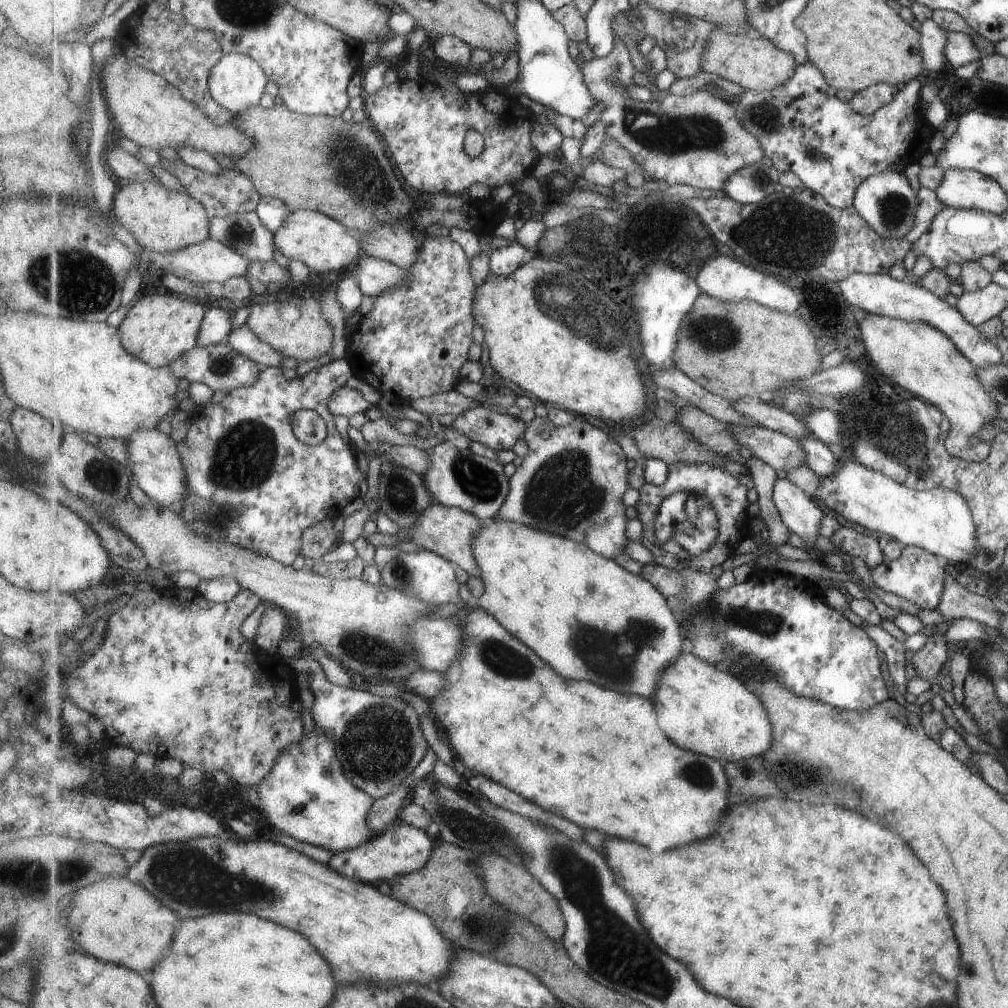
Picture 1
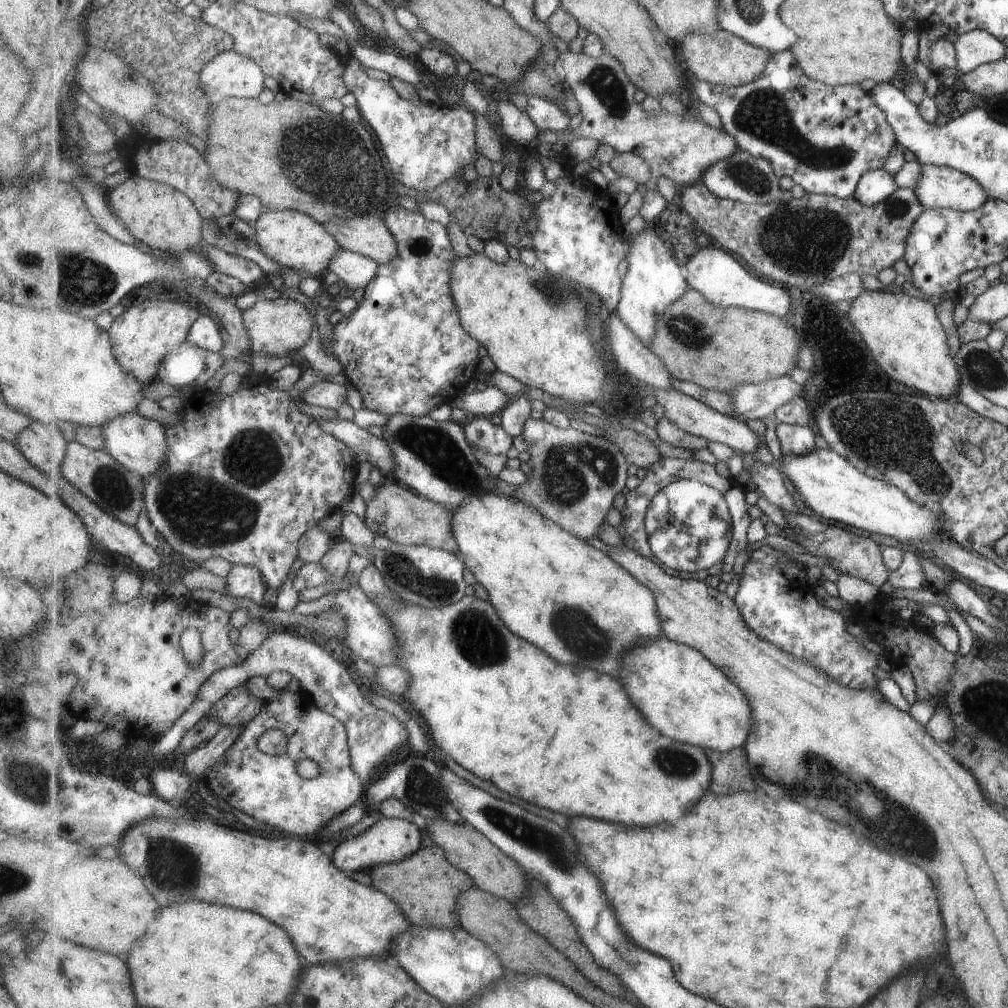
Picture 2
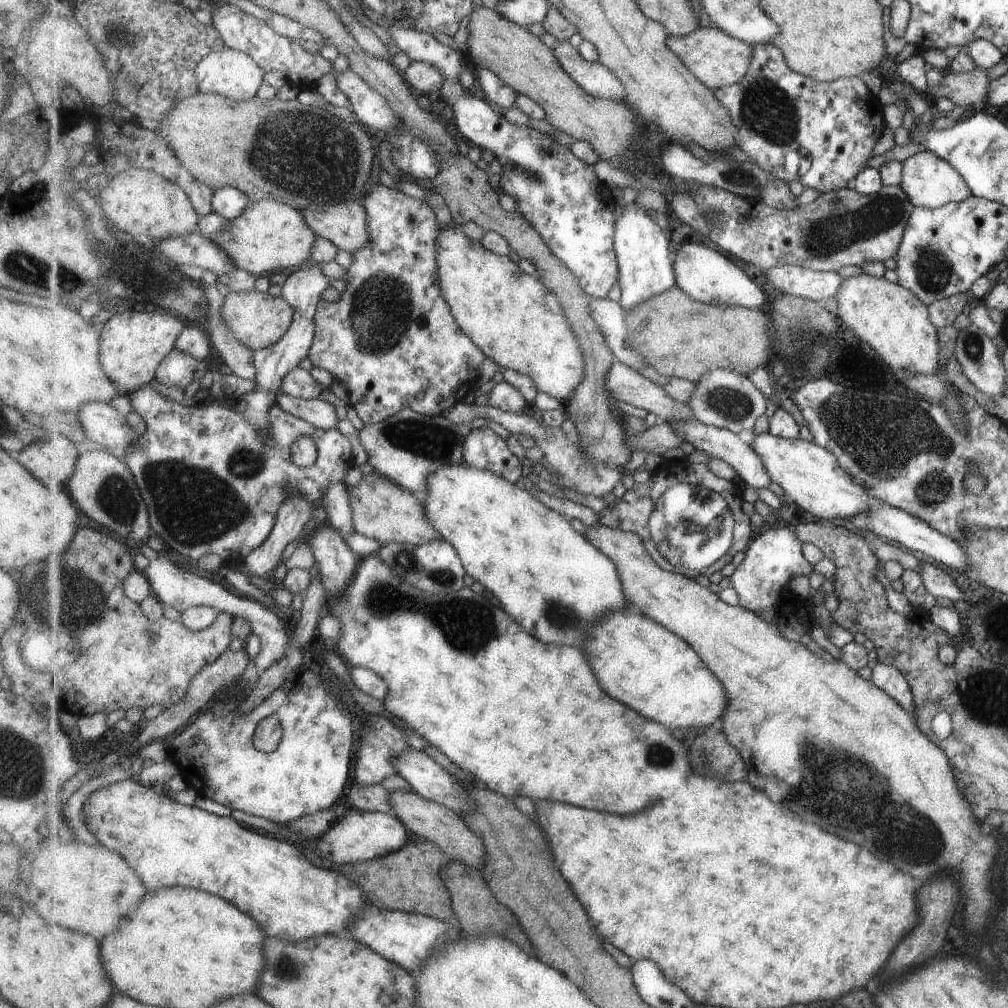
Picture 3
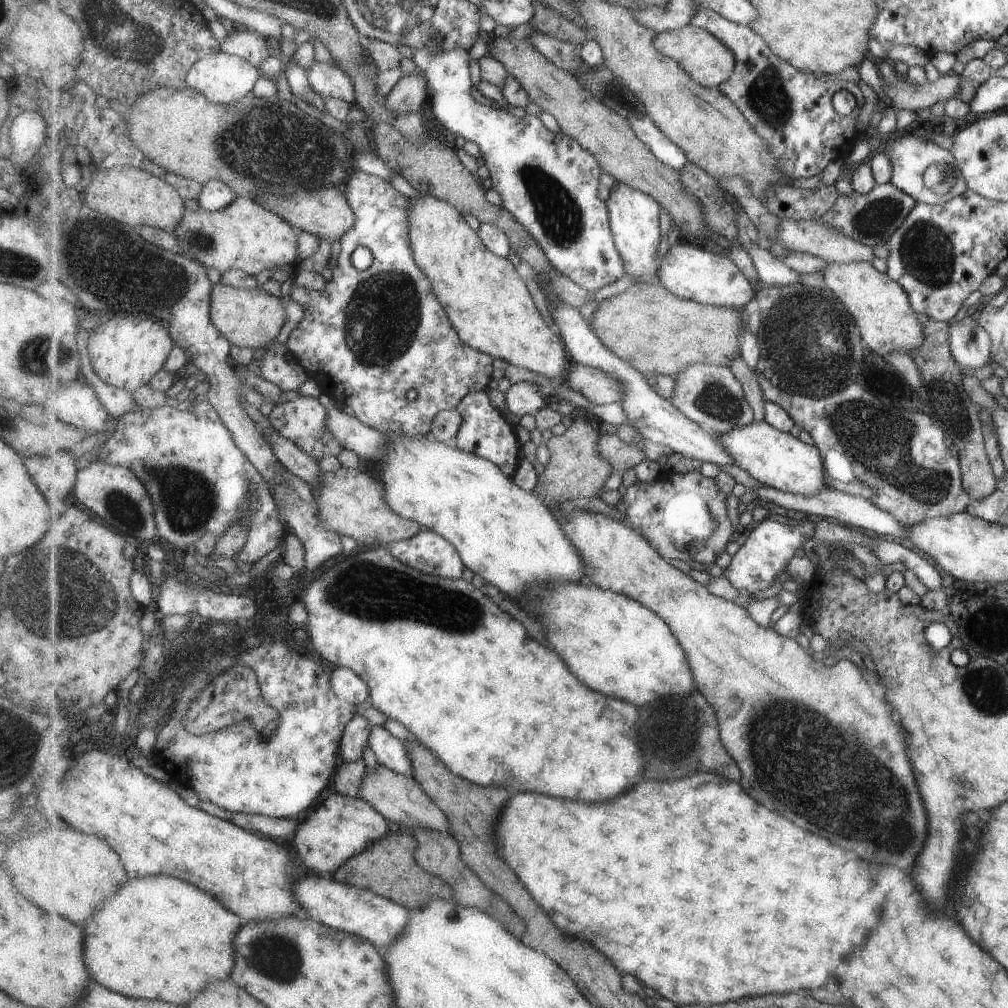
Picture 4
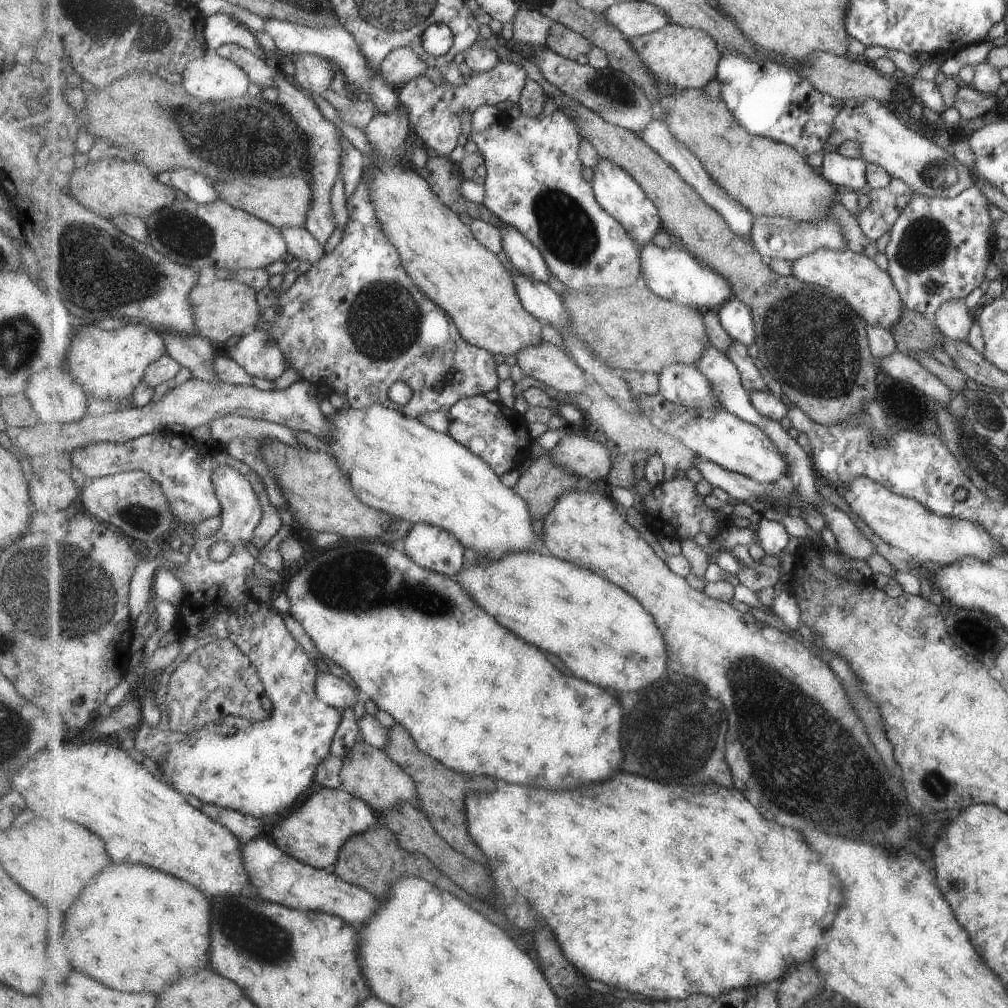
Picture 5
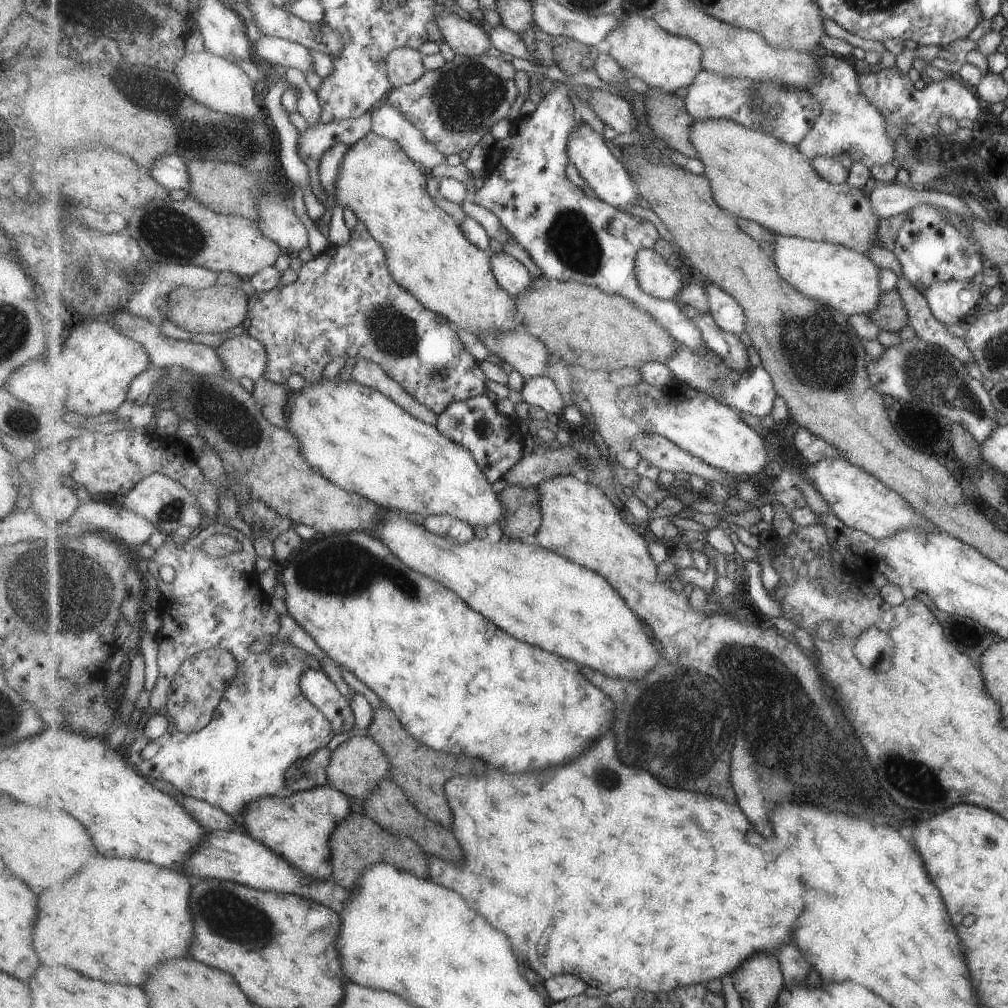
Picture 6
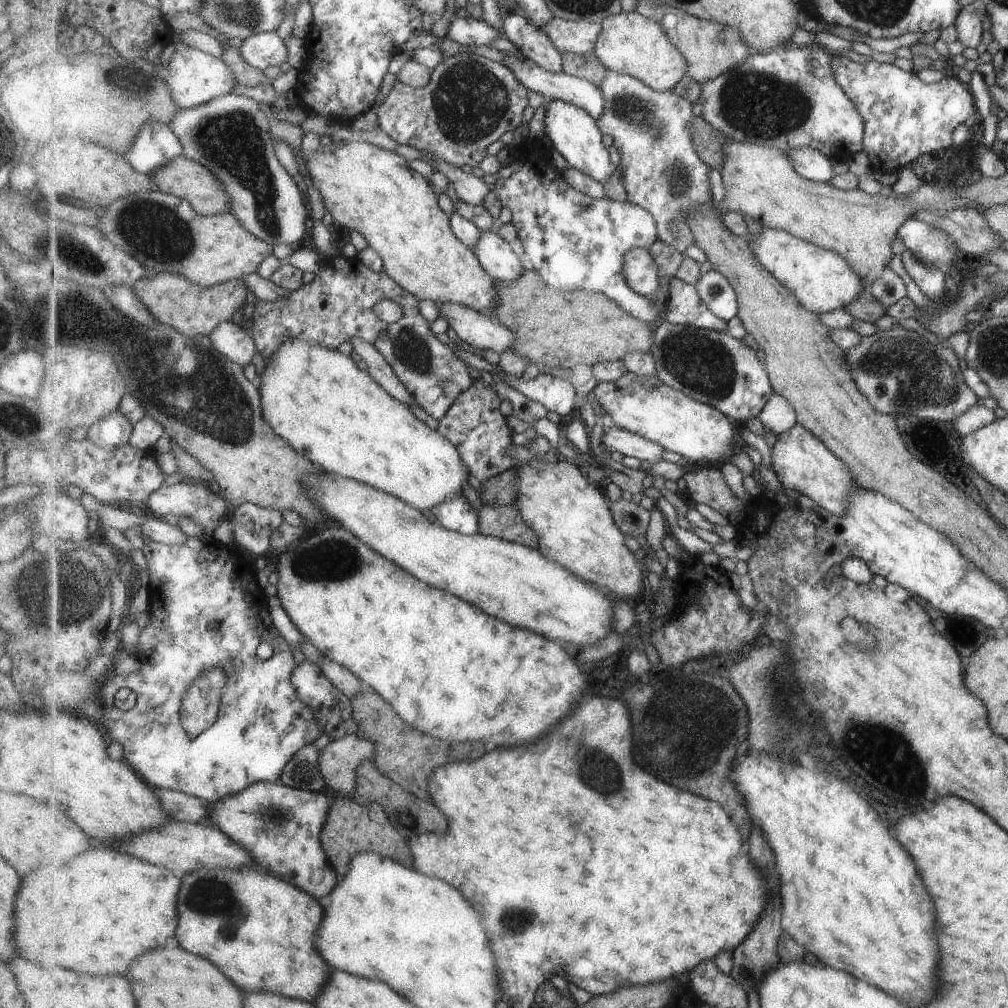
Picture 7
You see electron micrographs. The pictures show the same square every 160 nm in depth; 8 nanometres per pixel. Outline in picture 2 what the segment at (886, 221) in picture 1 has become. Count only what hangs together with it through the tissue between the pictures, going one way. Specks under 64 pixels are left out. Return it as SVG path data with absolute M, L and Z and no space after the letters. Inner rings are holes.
M881 169L867 170L857 182L853 198L861 206L873 206L888 198L889 194L897 190L897 184L893 175Z

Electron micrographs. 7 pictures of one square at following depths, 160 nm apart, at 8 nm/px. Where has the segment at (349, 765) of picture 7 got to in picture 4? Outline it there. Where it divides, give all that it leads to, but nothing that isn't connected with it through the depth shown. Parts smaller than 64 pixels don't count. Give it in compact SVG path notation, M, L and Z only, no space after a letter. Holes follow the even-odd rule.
M378 763L372 773L367 773L363 777L360 797L376 807L387 821L399 825L402 830L411 831L412 828L427 828L433 832L451 834L455 837L445 811L441 810L441 807L425 792L414 776L404 775Z

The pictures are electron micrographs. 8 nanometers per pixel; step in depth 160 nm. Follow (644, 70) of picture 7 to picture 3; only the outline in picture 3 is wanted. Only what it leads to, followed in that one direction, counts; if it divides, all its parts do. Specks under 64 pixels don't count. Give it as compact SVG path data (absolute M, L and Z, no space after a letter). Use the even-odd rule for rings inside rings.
M700 26L685 36L669 35L667 46L679 55L679 58L714 91L742 81L749 70L753 58L753 47L742 40L732 37L729 33L715 27Z

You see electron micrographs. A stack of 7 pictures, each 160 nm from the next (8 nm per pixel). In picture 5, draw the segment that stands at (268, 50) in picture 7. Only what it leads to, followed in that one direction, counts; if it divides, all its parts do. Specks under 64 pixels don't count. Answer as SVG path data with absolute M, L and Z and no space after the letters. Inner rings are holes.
M292 54L295 56L296 85L312 94L323 94L329 90L333 76L335 76L334 64L317 54Z

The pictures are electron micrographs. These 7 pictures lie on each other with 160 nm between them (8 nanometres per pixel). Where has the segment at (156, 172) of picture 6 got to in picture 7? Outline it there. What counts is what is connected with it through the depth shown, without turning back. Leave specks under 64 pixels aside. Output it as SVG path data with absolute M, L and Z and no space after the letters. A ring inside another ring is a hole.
M149 119L137 133L125 158L135 170L152 176L160 166L183 154L183 147L169 124Z

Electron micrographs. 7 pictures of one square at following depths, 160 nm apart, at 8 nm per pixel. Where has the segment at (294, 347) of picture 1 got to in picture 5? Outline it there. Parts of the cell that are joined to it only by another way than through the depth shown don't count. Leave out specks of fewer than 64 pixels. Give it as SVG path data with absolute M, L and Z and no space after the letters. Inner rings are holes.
M215 279L207 286L197 286L191 293L191 304L195 304L195 326L197 332L205 339L225 342L231 336L243 337L255 330L261 322L261 304L257 298L257 290L235 282L235 280Z

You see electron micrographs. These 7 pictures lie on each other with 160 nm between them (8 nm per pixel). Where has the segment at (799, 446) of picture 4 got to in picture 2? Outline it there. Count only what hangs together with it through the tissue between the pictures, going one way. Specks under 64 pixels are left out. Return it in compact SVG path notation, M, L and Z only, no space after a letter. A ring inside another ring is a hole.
M831 448L815 449L807 454L781 454L778 461L780 463L780 471L790 482L791 486L797 489L800 496L805 499L805 504L823 518L827 520L837 520L843 524L849 524L865 530L872 534L883 534L883 536L891 536L896 538L899 542L906 545L914 545L915 542L922 542L923 539L931 535L943 534L940 530L940 519L929 511L926 507L917 506L910 500L904 491L899 490L897 487L878 481L877 479L865 476L849 462L848 458L841 456L839 452Z

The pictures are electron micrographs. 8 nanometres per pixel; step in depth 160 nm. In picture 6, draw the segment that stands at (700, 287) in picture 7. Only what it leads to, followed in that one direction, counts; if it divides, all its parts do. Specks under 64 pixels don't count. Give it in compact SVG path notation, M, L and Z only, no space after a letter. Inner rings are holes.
M707 282L706 285L704 289L709 299L710 313L717 324L727 332L740 335L746 330L747 312L736 298L715 283Z

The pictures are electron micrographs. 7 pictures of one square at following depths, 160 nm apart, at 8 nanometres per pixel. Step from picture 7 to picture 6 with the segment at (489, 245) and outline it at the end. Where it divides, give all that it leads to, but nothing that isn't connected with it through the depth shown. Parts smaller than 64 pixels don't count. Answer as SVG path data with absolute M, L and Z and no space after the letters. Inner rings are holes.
M503 251L492 255L492 265L497 280L515 299L518 294L530 289L535 280L521 260L517 260Z

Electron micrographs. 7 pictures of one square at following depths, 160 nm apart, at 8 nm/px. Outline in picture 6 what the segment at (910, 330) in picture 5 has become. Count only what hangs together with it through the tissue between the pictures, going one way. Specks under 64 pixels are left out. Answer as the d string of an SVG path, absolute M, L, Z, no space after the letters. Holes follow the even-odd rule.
M897 289L881 293L880 301L868 312L868 317L880 330L889 332L897 332L904 325L908 325L906 310Z

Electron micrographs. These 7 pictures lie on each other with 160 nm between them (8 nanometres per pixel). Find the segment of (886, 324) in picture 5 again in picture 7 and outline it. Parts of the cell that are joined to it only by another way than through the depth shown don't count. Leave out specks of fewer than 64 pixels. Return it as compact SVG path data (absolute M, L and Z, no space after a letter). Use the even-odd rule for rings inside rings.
M761 227L760 233L753 236L749 234L750 247L759 262L790 288L807 310L820 314L843 309L864 289L864 280L856 274L842 254L821 248L786 230Z

